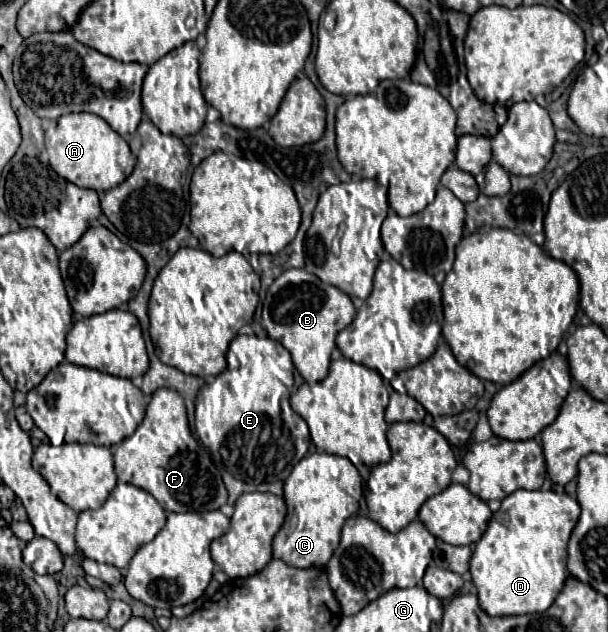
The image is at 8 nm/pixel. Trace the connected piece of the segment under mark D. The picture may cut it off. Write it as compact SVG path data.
M515 490L513 494L509 494L503 502L501 502L501 508L493 514L491 522L489 522L489 528L487 532L483 534L483 538L477 542L475 550L473 550L473 558L471 558L471 578L473 578L473 584L477 586L477 596L479 596L479 606L491 614L491 616L511 616L511 614L533 614L533 612L545 612L551 602L557 598L559 590L563 588L567 576L569 576L569 570L567 570L567 542L569 542L569 536L571 536L571 530L575 528L577 520L579 520L579 514L581 514L581 506L575 498L567 496L565 492L559 494L559 492L553 492L553 490Z

